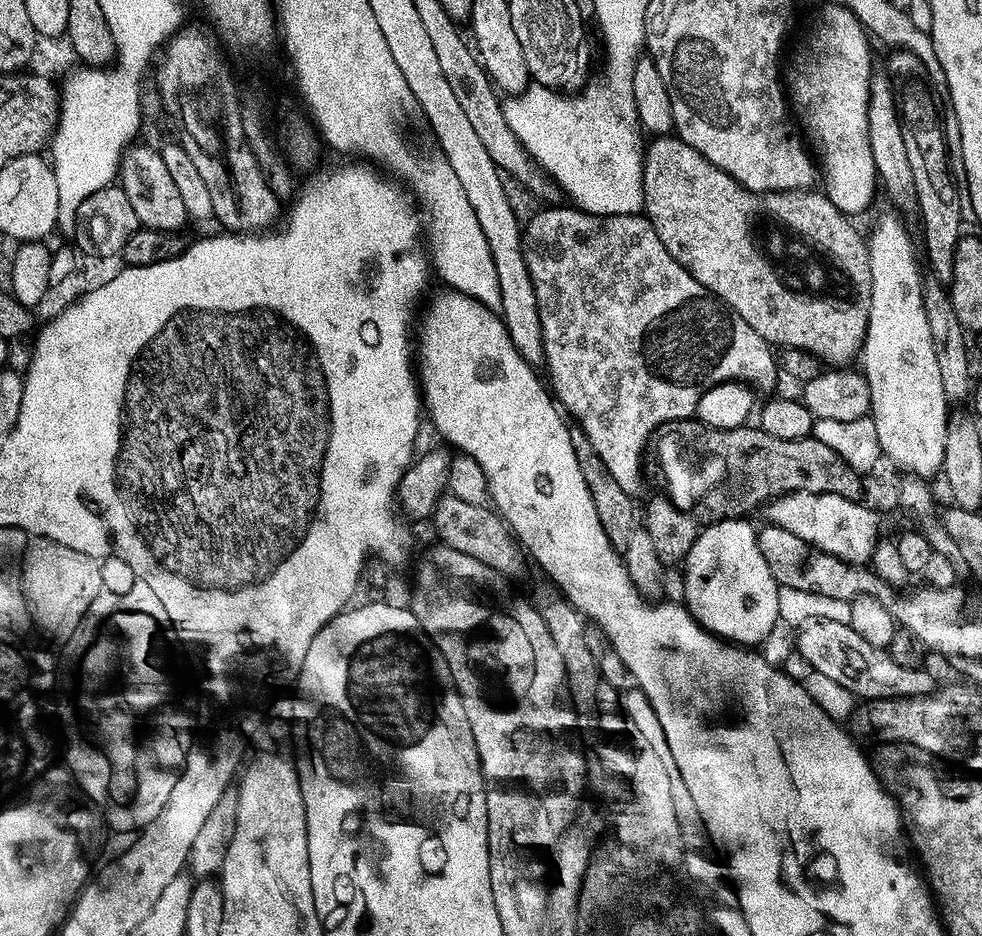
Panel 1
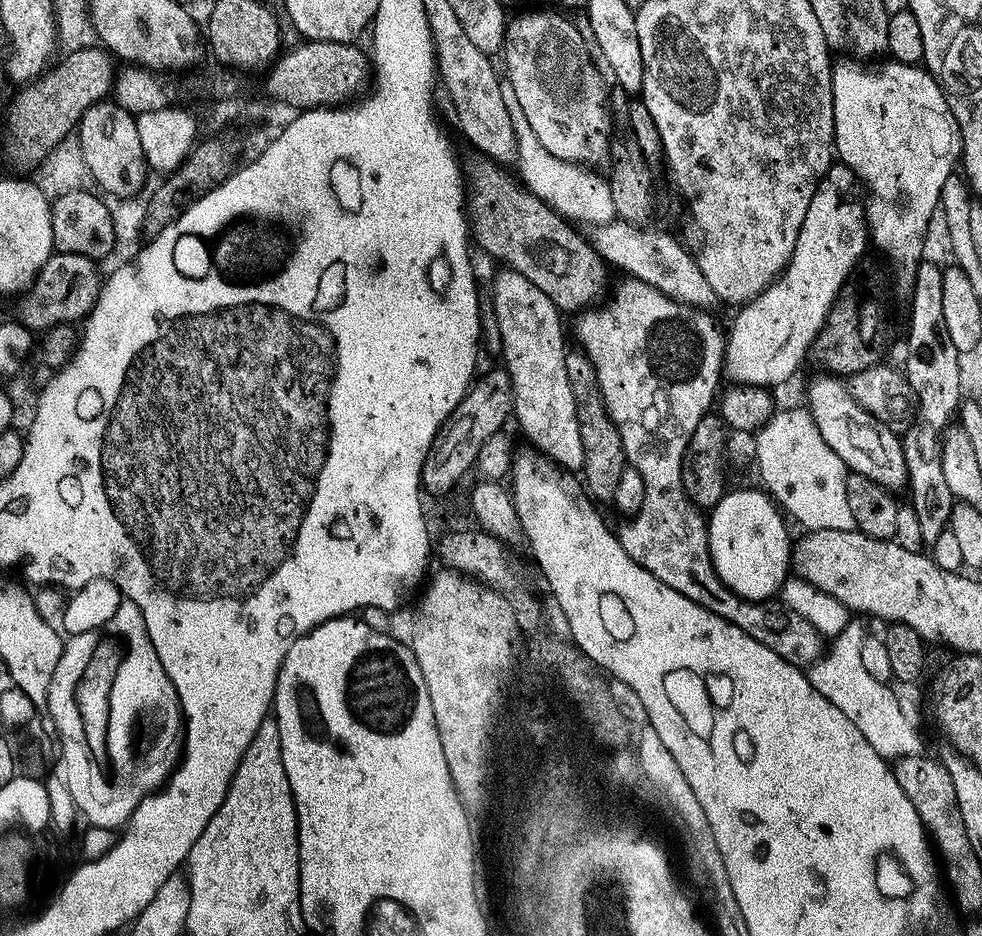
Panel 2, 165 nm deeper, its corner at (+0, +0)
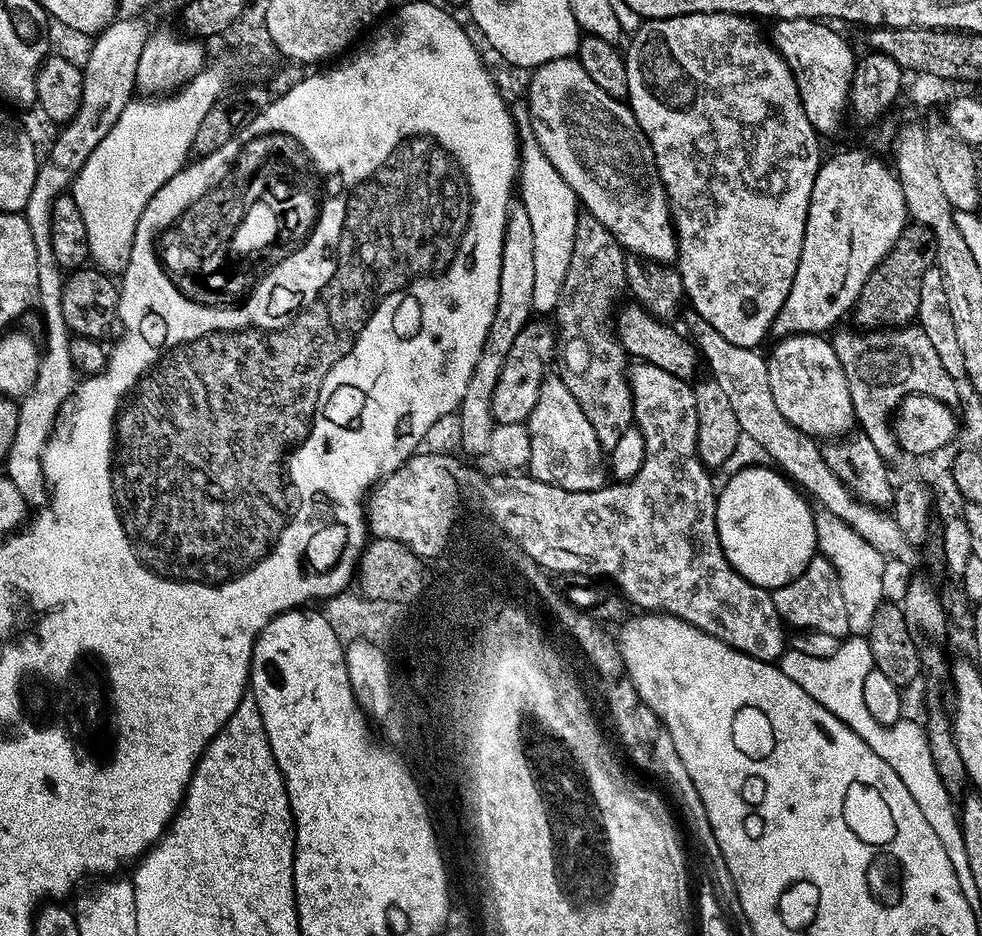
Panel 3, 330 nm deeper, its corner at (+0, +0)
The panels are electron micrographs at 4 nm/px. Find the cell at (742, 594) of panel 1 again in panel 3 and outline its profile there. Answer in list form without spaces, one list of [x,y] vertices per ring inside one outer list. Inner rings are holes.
[[[744,467],[727,477],[716,497],[716,525],[722,550],[754,586],[775,590],[786,586],[817,555],[816,518],[809,497],[775,467]]]

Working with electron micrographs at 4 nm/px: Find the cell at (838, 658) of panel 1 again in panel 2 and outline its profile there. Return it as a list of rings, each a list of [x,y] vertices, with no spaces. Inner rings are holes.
[[[624,278],[615,288],[616,285],[611,289],[610,298],[605,299],[599,307],[592,306],[581,311],[575,320],[579,351],[590,358],[596,371],[604,405],[622,438],[625,461],[636,468],[645,482],[645,501],[640,512],[618,529],[621,546],[626,554],[630,554],[630,558],[634,558],[634,562],[638,562],[638,566],[650,570],[650,574],[654,574],[658,582],[666,582],[670,590],[686,594],[690,602],[698,602],[698,606],[738,626],[738,630],[750,634],[754,642],[762,642],[766,650],[774,650],[778,658],[795,664],[801,670],[807,669],[825,651],[826,644],[820,631],[810,626],[802,614],[794,614],[794,610],[787,608],[779,599],[747,600],[734,594],[734,590],[730,590],[722,578],[718,578],[710,558],[705,513],[688,499],[683,490],[680,467],[687,444],[694,434],[694,428],[704,416],[709,415],[711,408],[708,407],[711,404],[713,407],[718,396],[716,387],[724,372],[725,333],[722,328],[720,332],[715,318],[708,316],[712,314],[693,308],[691,304],[680,304],[646,282]]]

